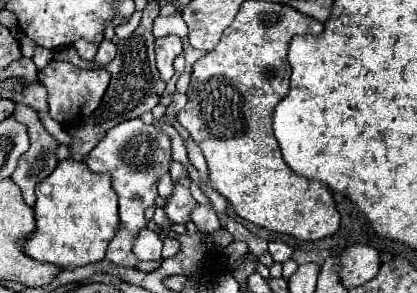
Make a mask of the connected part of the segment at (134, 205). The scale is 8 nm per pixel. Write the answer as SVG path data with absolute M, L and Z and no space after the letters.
M132 119L118 123L112 127L104 139L86 155L84 163L94 173L108 173L112 179L112 187L118 195L118 213L120 213L120 225L116 229L114 239L110 241L106 249L106 259L112 261L118 267L130 267L134 269L138 265L136 255L132 253L134 239L138 233L146 227L144 211L154 205L158 191L156 183L162 175L168 173L172 161L172 149L170 149L170 137L156 129L154 125L146 125L142 119Z

